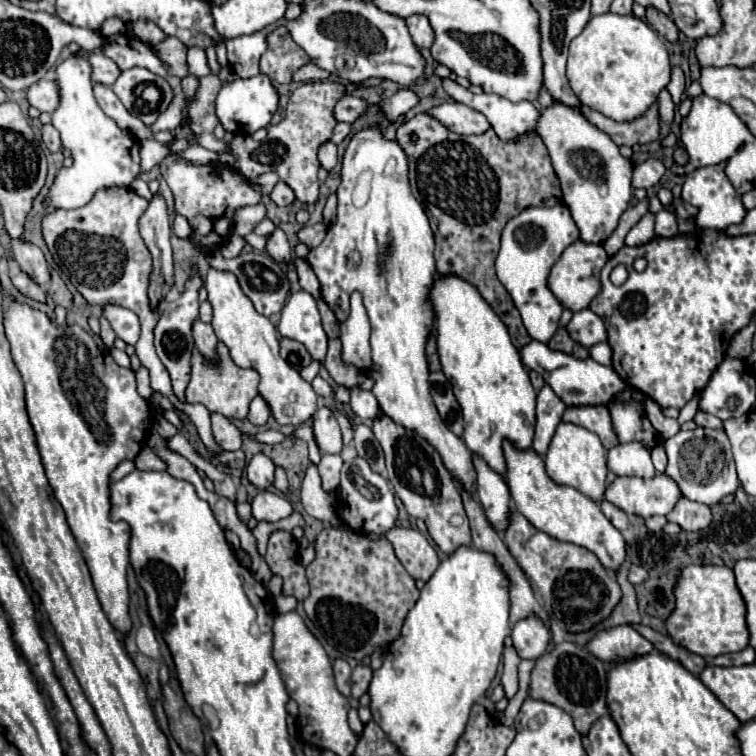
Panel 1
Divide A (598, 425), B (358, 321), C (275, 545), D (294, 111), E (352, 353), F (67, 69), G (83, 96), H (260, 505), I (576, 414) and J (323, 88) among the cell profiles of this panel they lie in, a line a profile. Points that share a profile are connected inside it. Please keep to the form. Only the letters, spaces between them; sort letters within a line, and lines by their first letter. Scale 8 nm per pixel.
A I
B E
C
D J
F G
H

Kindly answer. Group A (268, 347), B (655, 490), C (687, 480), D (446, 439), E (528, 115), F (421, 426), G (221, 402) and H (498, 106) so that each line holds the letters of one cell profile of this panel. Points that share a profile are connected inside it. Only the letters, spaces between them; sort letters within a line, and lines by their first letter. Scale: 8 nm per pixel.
A
B
C
D F
E H
G

